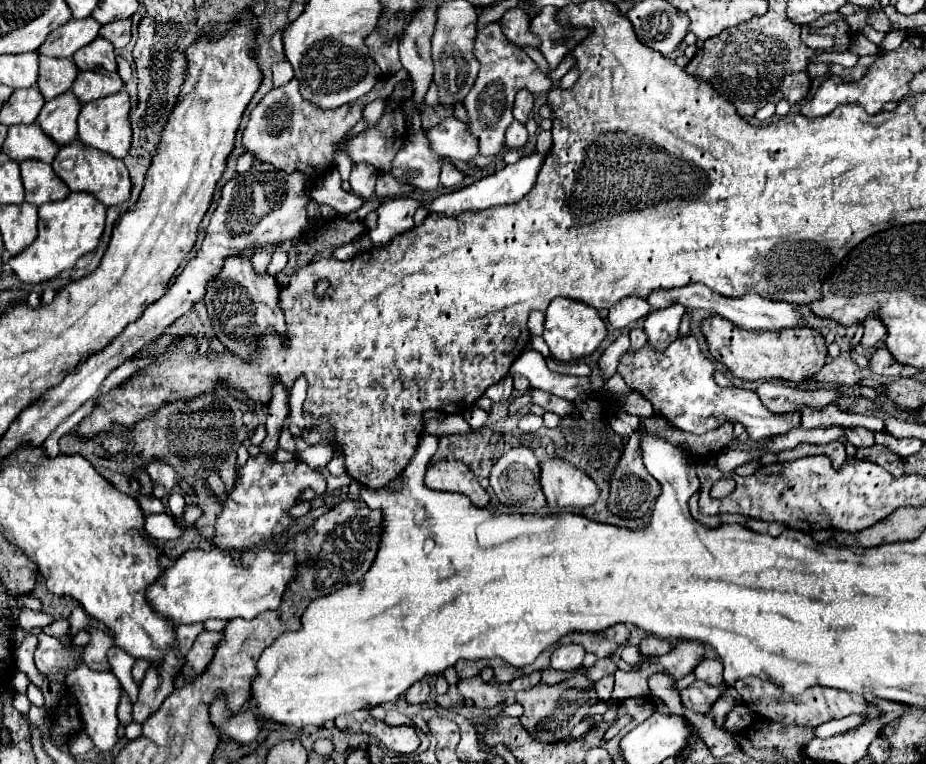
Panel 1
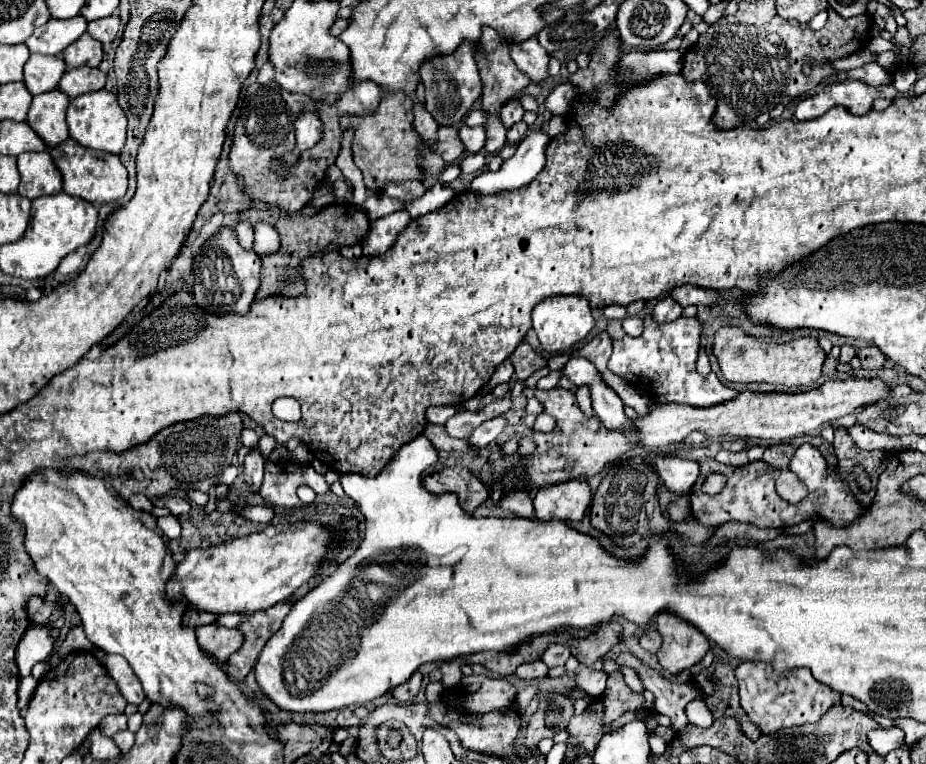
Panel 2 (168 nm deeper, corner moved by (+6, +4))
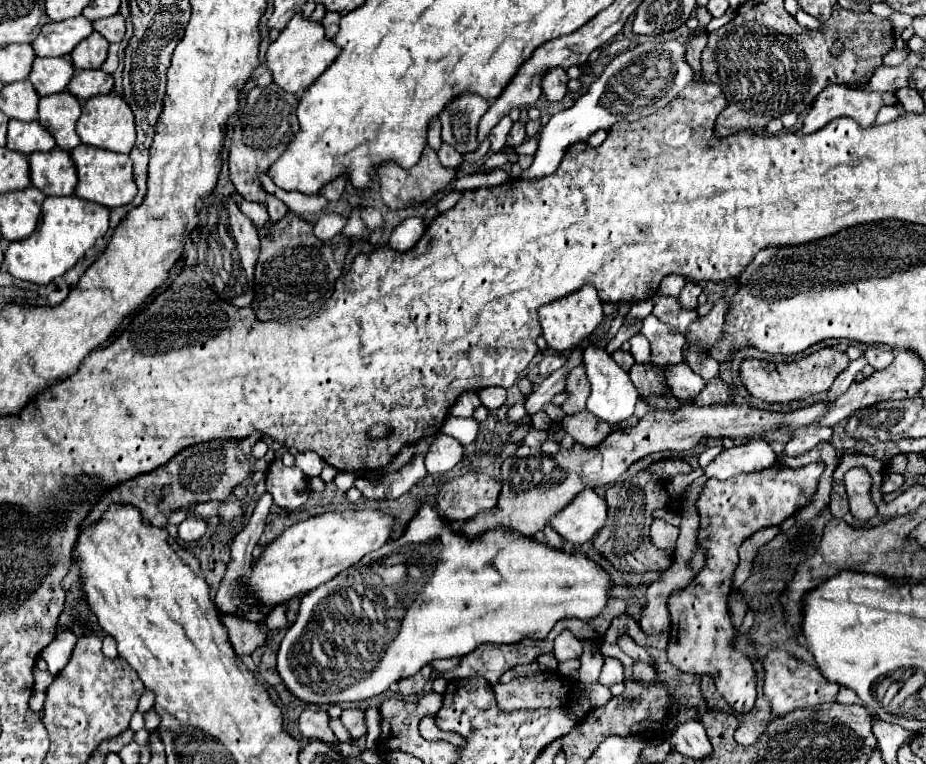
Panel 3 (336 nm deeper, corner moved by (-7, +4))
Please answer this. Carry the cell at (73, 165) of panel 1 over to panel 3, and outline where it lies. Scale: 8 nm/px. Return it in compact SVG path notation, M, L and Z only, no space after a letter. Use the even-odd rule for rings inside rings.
M81 143L79 147L75 147L71 151L71 157L75 161L77 175L79 175L79 183L77 183L77 189L75 189L77 197L101 203L107 209L115 209L115 207L129 205L131 199L137 195L137 187L135 187L135 181L133 181L133 167L131 167L129 155L111 153L111 151Z

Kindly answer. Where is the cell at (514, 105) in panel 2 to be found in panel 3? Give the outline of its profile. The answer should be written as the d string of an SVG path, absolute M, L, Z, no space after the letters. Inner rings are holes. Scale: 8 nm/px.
M515 121L509 135L507 135L507 147L517 147L525 141L525 123Z

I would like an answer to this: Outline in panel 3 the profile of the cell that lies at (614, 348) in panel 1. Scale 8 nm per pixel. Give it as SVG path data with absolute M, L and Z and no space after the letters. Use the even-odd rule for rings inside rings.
M581 411L577 415L566 415L561 425L579 445L585 445L585 447L595 447L603 443L603 439L613 431L609 423L599 421L589 411Z

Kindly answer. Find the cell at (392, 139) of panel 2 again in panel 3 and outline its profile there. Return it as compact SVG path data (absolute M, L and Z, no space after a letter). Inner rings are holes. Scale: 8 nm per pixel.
M427 149L415 167L411 167L411 169L405 171L405 169L401 169L395 163L385 163L383 167L379 167L377 175L380 183L380 195L383 197L385 205L389 209L405 209L409 205L425 203L435 193L443 191L455 179L455 169L443 167L439 163L439 159L437 159L437 153L433 149Z

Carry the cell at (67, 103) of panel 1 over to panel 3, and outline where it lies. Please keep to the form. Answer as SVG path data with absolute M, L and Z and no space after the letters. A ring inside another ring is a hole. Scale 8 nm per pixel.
M67 91L39 99L39 123L65 151L71 151L81 143L79 135L75 133L75 123L79 115L81 103Z

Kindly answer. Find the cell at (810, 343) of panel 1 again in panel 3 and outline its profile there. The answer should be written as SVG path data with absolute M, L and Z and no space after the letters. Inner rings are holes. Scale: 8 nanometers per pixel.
M823 347L809 357L803 357L803 361L791 361L791 363L767 363L767 361L757 361L757 359L745 359L741 363L739 377L745 389L753 397L767 403L783 405L783 403L801 401L811 395L827 391L833 385L835 377L847 369L847 365L849 365L847 353L841 353L835 347Z

